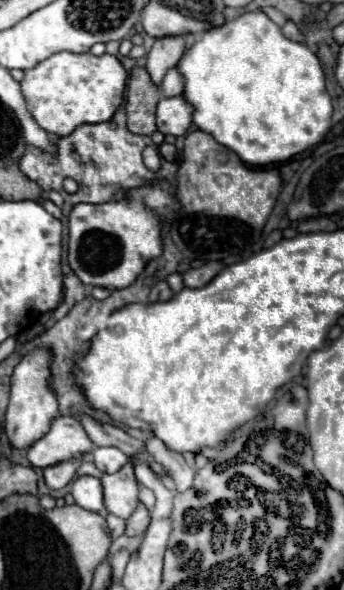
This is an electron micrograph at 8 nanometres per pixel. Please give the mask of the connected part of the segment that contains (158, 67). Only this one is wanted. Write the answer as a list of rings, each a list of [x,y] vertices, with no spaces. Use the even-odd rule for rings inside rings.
[[[168,35],[166,39],[156,39],[150,53],[146,69],[156,85],[162,83],[168,69],[172,69],[180,57],[184,55],[184,37],[182,35]]]

